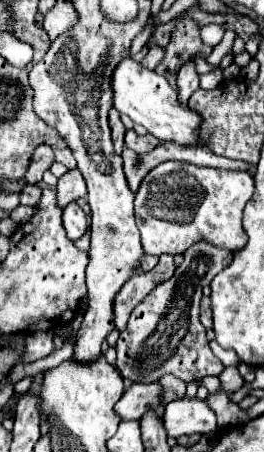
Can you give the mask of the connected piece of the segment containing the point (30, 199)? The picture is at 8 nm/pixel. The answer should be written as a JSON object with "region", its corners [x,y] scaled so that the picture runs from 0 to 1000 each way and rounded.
{"region":[[[98,405],[91,418],[76,423],[76,449],[83,449],[83,454],[121,454],[121,458],[129,458],[129,454],[144,449],[152,427],[159,427],[152,409],[114,409],[114,405]]]}

